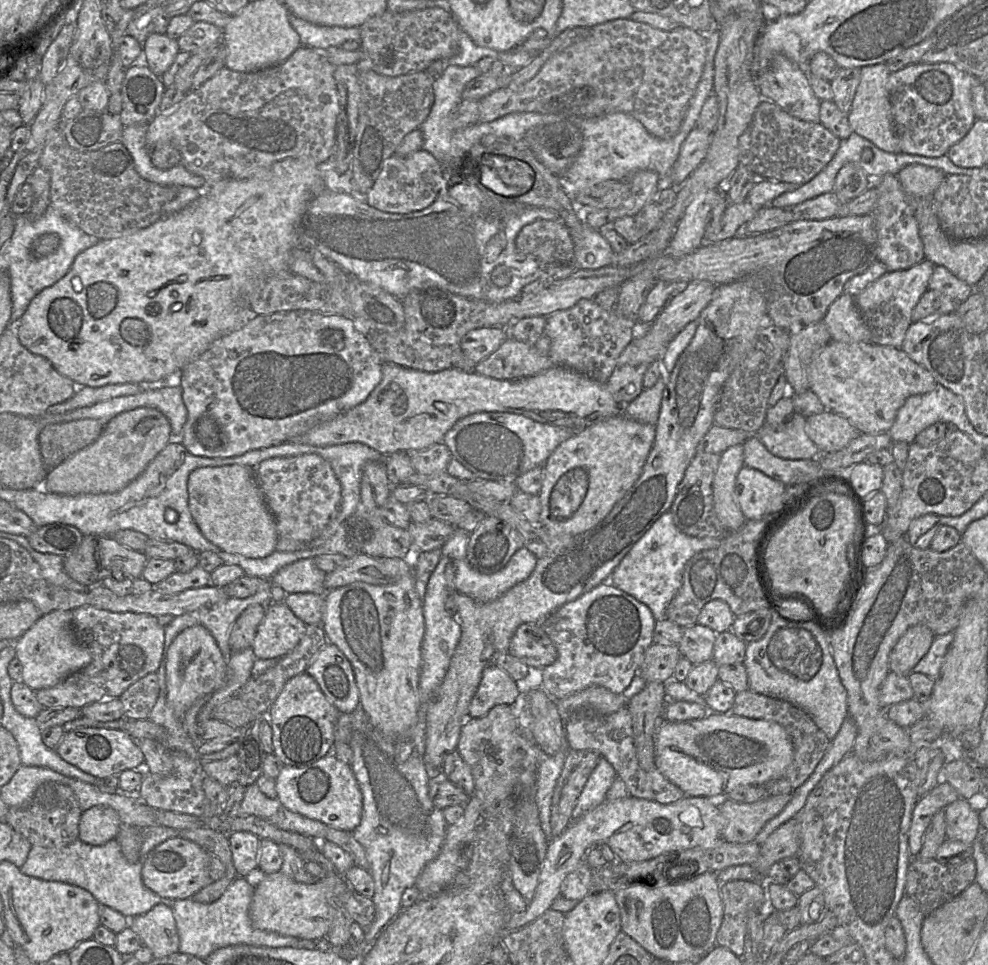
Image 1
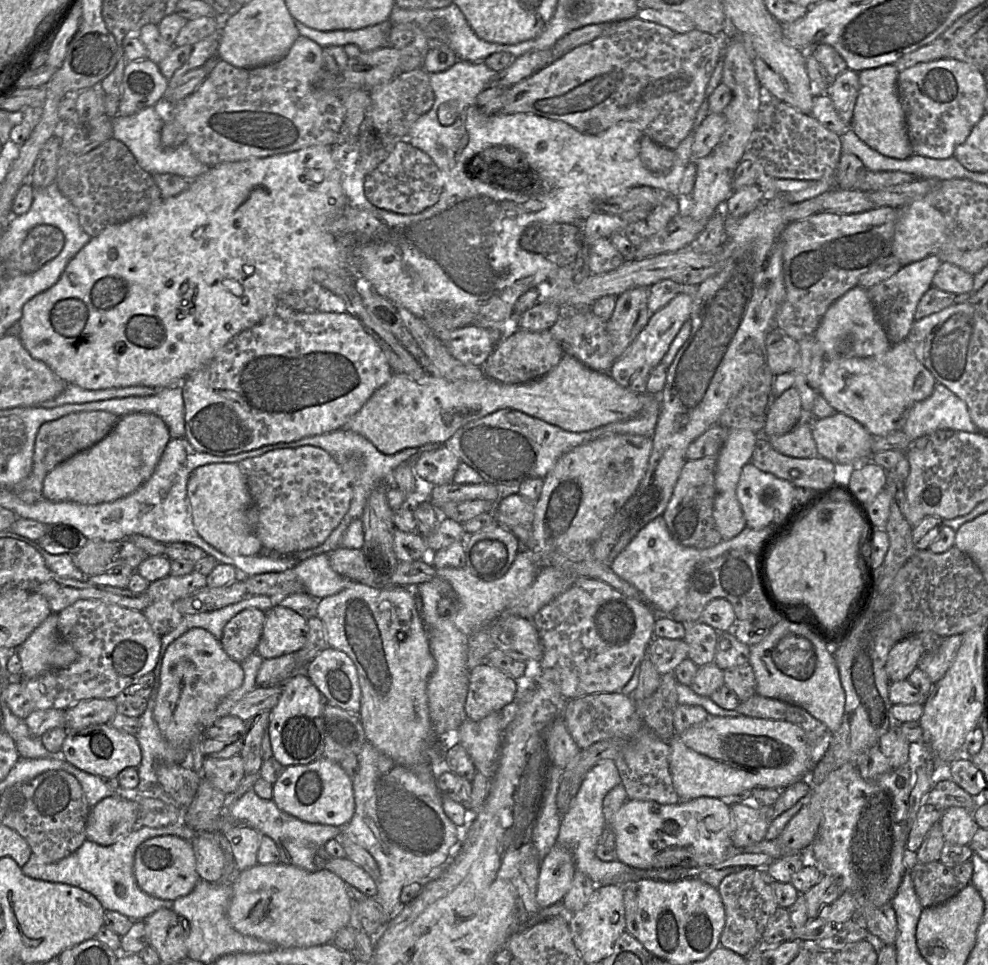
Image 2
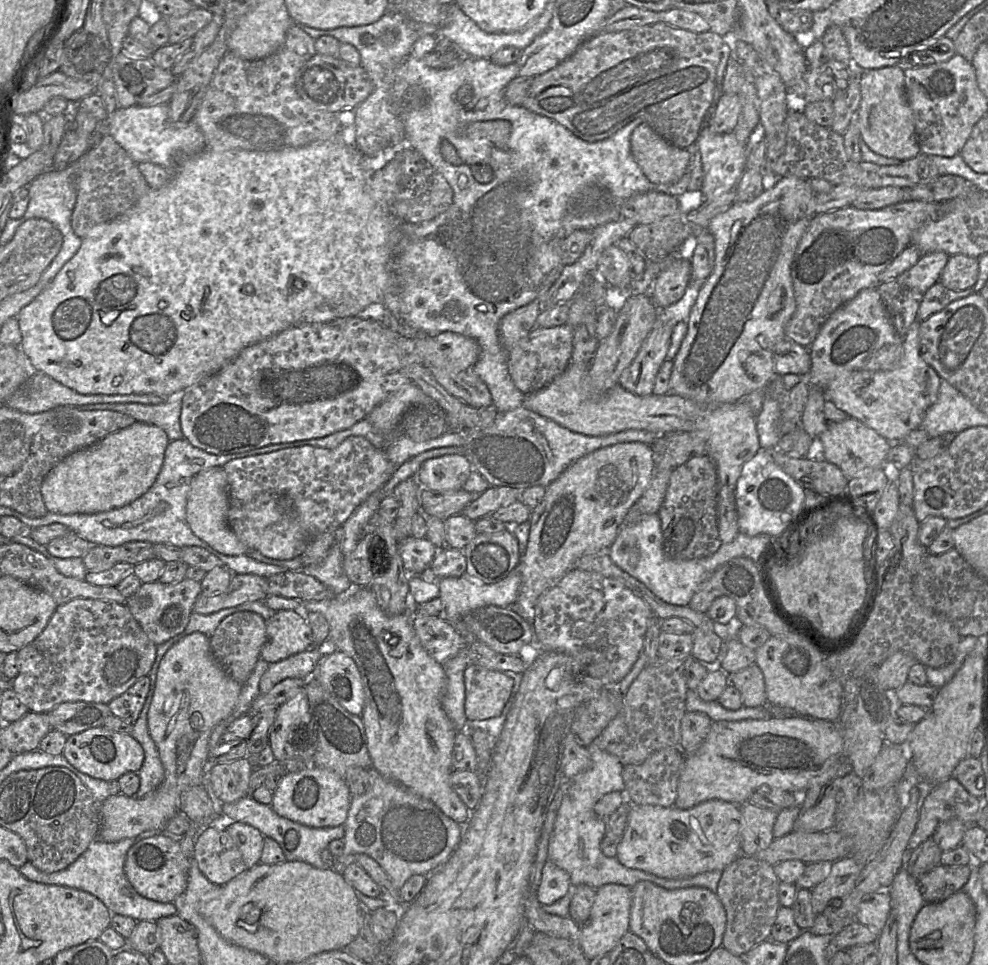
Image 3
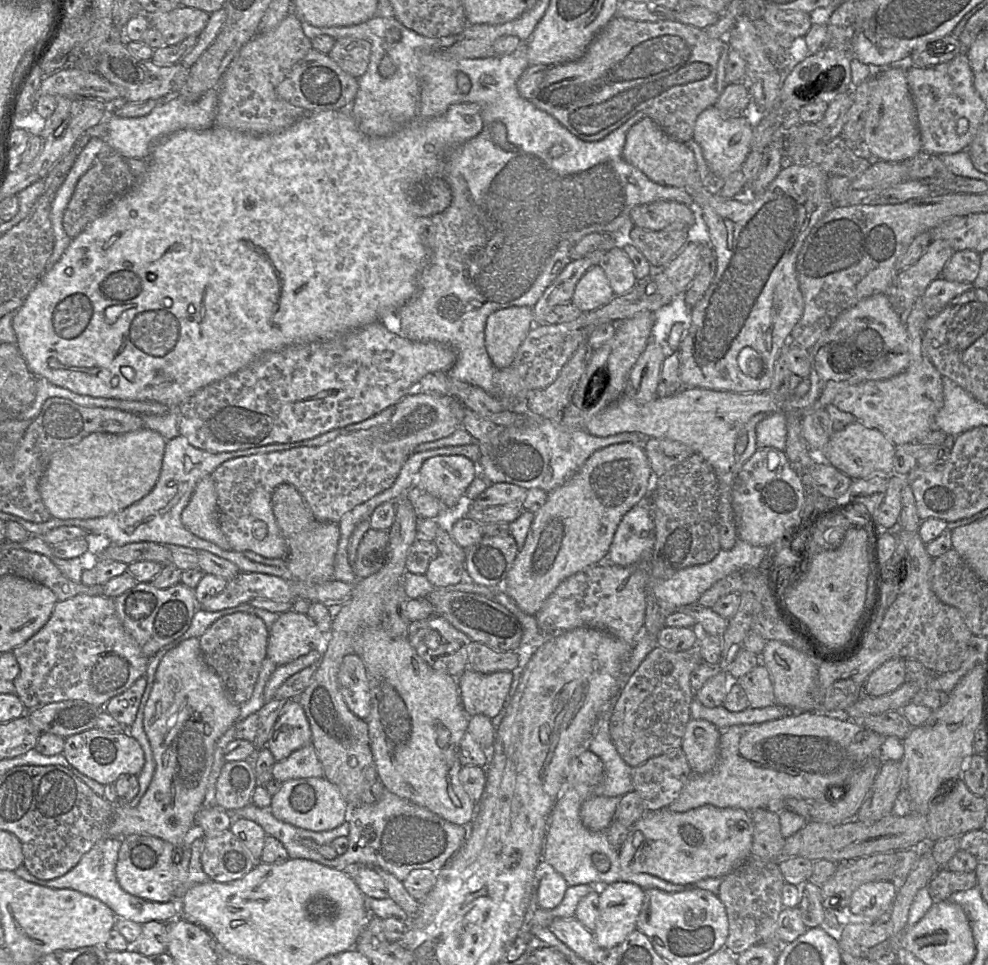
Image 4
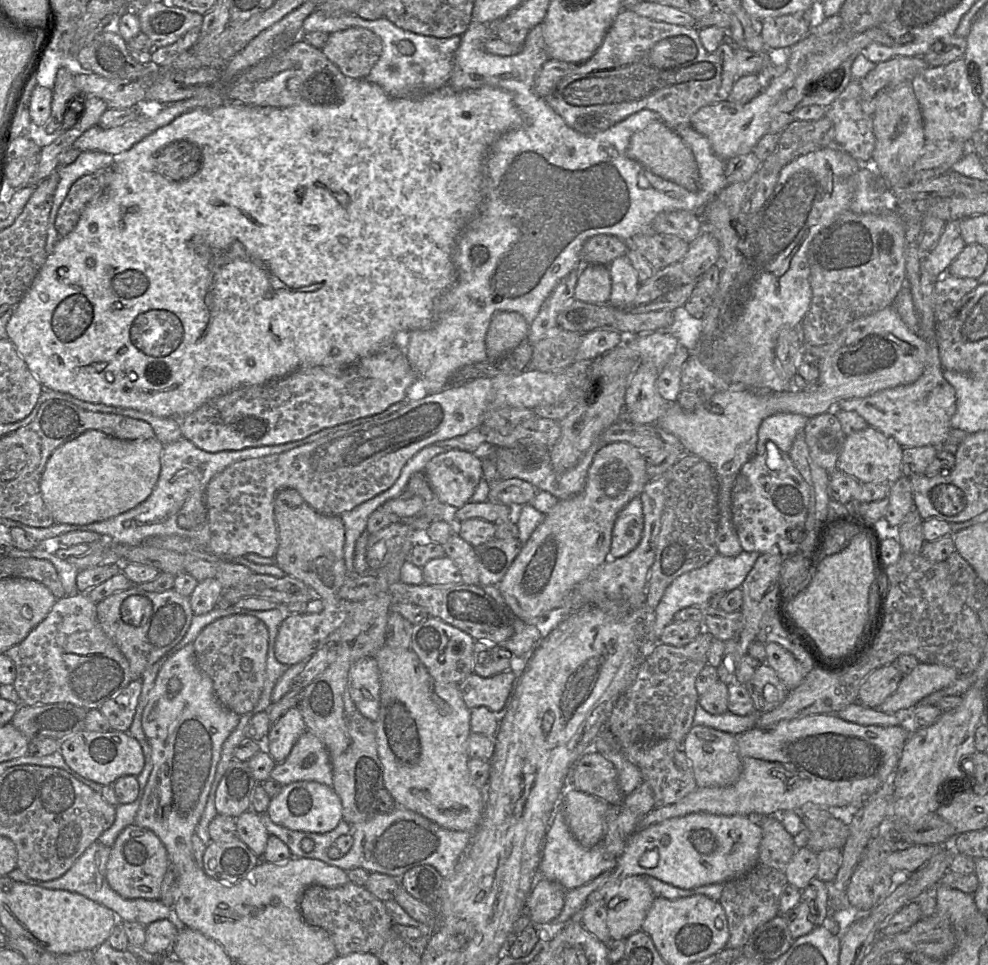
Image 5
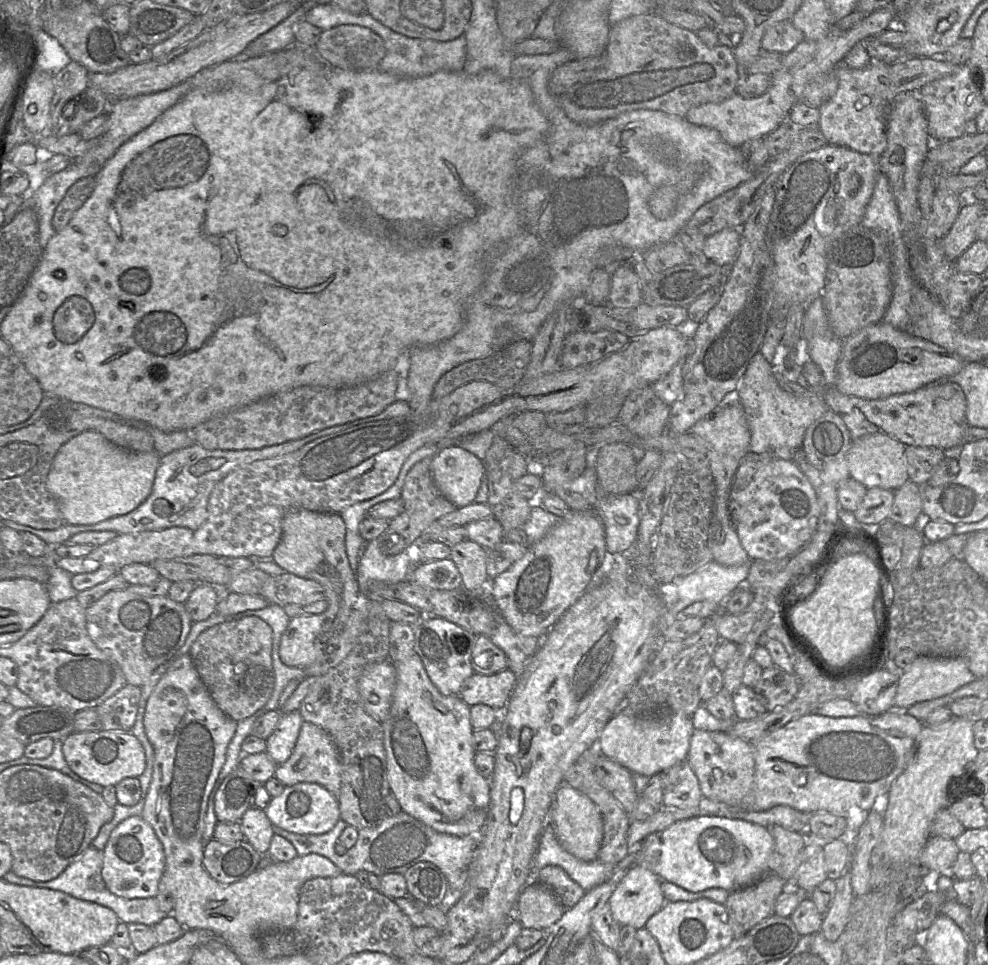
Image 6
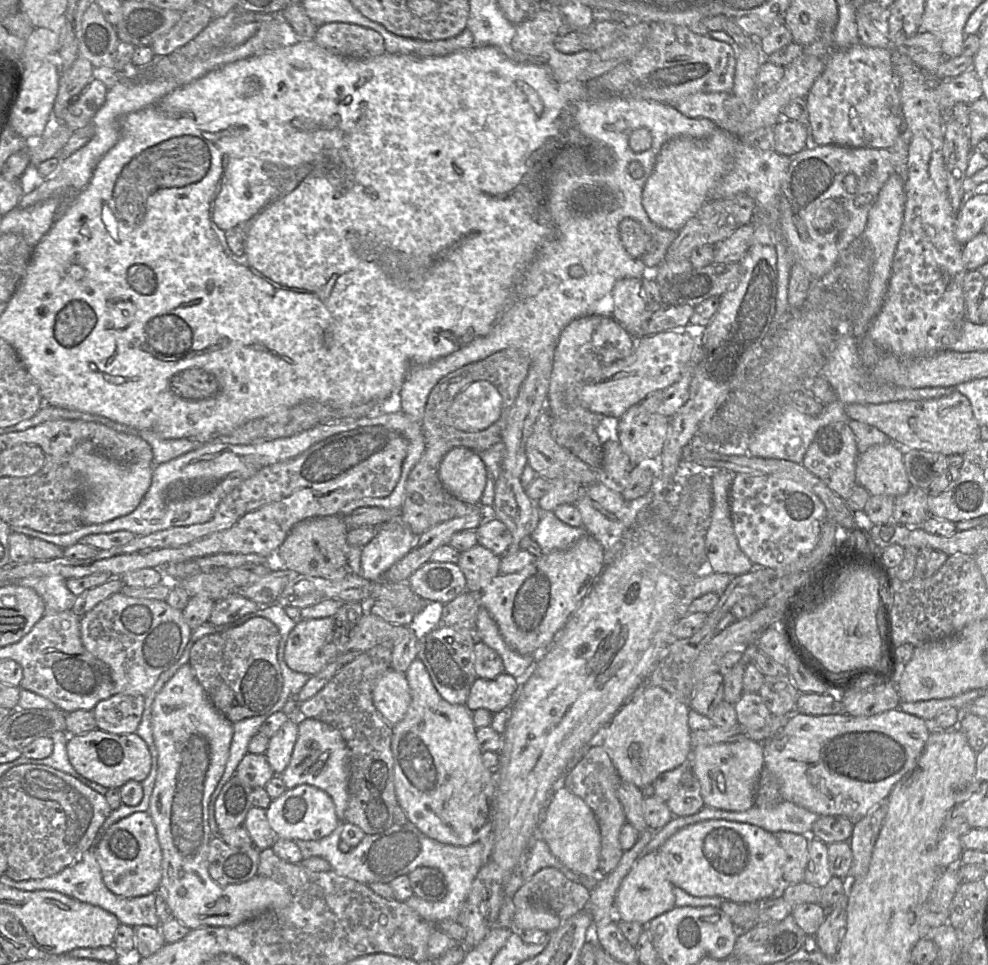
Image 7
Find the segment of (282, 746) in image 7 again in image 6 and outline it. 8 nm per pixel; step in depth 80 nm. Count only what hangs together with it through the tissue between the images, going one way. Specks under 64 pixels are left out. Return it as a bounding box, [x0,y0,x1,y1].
[266,710,304,766]

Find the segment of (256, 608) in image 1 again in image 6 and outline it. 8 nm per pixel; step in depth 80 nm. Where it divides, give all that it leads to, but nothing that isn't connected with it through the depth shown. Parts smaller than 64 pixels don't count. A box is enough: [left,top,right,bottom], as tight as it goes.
[188,617,275,722]

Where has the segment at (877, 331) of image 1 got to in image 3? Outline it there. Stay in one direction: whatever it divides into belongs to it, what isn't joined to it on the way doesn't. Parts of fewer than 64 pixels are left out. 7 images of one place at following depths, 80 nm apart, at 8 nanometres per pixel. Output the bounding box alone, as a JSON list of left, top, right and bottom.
[876,252,949,337]

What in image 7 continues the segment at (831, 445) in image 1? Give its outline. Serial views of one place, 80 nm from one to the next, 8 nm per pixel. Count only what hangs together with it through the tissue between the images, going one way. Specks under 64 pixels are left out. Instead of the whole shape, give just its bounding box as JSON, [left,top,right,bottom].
[856,441,911,498]

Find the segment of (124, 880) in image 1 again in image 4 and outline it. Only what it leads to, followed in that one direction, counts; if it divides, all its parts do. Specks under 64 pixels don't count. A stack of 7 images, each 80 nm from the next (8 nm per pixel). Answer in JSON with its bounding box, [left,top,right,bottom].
[15,836,179,924]

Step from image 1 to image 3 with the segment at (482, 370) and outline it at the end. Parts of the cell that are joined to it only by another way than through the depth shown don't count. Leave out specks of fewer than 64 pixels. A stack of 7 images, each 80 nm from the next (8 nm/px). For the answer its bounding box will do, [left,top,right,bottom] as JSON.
[507,323,575,395]

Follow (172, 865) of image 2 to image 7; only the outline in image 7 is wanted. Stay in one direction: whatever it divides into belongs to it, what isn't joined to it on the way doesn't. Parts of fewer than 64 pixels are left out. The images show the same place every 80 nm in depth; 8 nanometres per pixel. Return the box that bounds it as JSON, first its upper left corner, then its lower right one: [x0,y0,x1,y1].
[93,811,162,897]

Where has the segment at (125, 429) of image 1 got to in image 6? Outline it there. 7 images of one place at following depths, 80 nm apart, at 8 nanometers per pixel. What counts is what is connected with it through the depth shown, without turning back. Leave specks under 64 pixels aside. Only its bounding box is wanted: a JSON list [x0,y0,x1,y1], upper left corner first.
[46,431,159,524]

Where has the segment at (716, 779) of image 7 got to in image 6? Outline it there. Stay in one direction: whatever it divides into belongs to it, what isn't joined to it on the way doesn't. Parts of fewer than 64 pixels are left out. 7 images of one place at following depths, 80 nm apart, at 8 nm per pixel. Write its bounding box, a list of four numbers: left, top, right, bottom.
[687,730,755,806]

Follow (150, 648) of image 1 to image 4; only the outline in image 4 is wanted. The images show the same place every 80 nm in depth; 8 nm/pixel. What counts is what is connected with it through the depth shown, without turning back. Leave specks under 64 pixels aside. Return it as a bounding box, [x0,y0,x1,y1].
[11,594,150,711]

